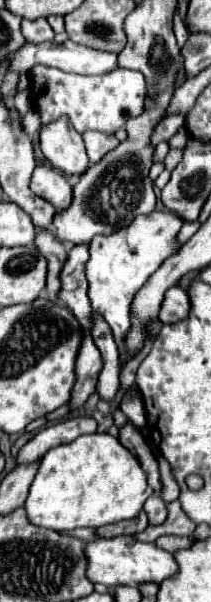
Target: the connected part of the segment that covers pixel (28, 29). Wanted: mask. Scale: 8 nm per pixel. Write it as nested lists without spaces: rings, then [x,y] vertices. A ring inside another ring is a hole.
[[[34,19],[22,21],[22,35],[28,43],[44,43],[44,41],[52,41],[54,39],[54,31],[50,29],[46,19]]]

